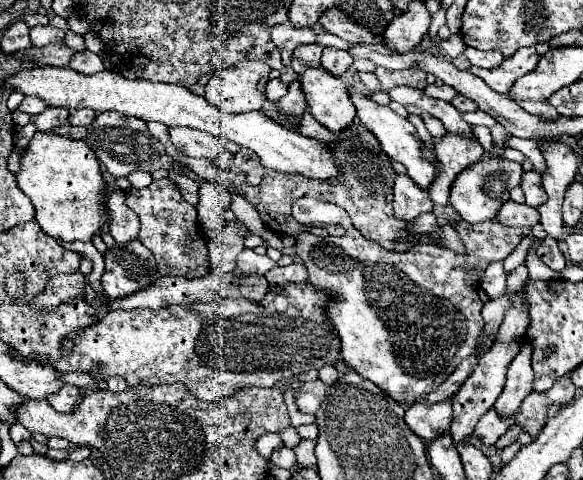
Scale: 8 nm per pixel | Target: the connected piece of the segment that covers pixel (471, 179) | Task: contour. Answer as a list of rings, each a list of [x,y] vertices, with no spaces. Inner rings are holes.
[[[482,158],[476,166],[464,170],[458,180],[452,184],[452,192],[450,192],[450,206],[470,224],[478,224],[478,222],[486,222],[486,220],[494,220],[496,212],[500,210],[500,206],[510,198],[510,190],[514,186],[520,186],[522,180],[522,166],[518,162],[510,162],[506,158],[500,160],[492,160],[492,158]]]

